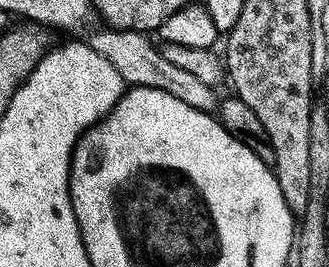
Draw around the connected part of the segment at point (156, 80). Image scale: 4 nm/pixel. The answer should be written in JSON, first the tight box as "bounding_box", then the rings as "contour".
{"bounding_box":[87,28,219,112],"contour":[[[101,28],[98,34],[88,35],[87,41],[99,56],[111,60],[115,64],[115,72],[130,87],[146,86],[147,88],[159,88],[163,92],[171,92],[175,100],[183,100],[183,104],[191,104],[191,108],[213,112],[219,106],[219,94],[212,86],[208,86],[198,79],[194,73],[171,64],[166,57],[162,56],[160,49],[155,45],[148,33],[139,30],[114,30],[112,28]]]}

